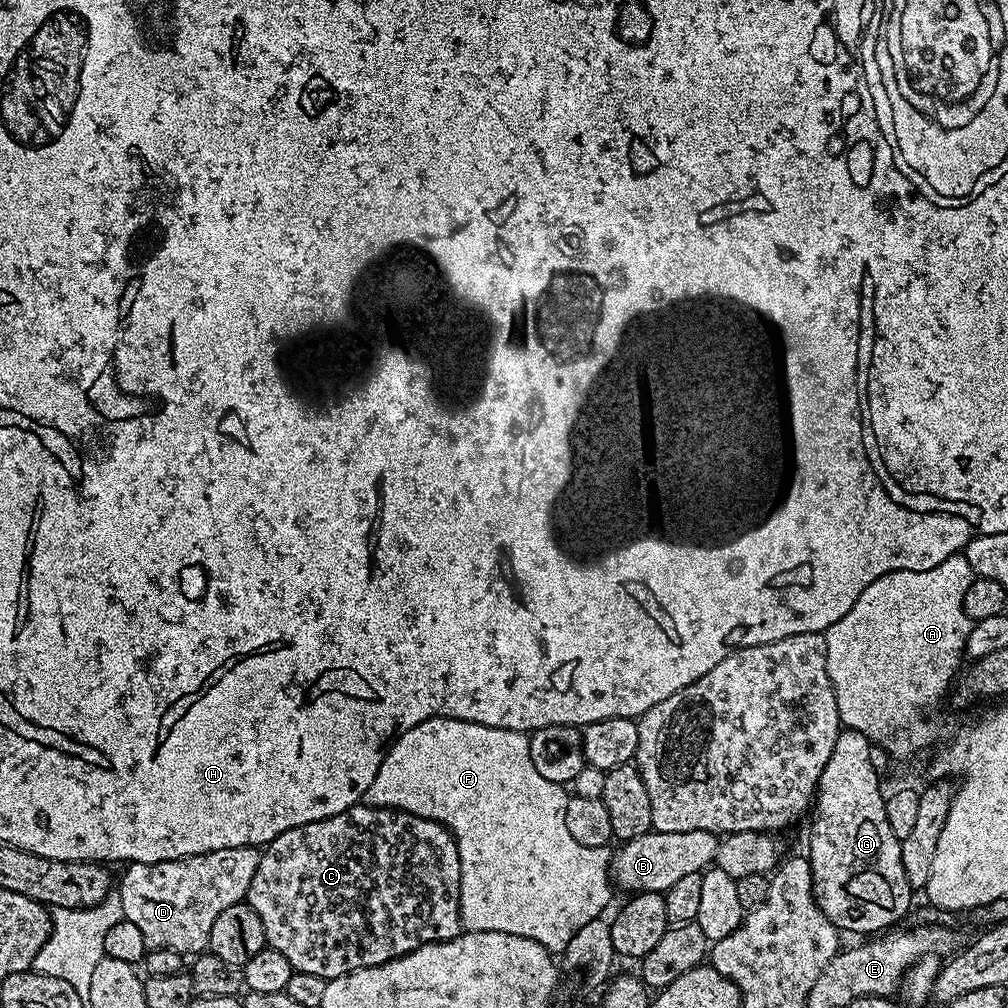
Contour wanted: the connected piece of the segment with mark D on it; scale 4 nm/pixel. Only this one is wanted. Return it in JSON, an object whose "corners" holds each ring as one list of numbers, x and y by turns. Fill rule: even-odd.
{"corners":[[253,846,204,852,154,864,129,863,118,882,124,919,142,931,150,950,171,950,183,956,203,953,218,914,247,897,259,861,259,849]]}

